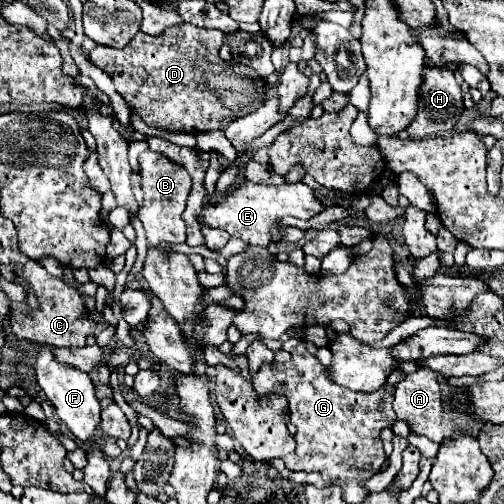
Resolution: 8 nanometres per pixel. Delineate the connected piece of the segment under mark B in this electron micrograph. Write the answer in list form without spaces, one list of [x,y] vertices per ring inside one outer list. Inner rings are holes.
[[[152,150],[140,154],[140,178],[144,190],[144,206],[138,212],[138,220],[146,230],[146,246],[148,250],[154,248],[162,254],[168,254],[170,252],[168,244],[186,242],[186,226],[182,220],[182,212],[186,208],[192,180],[180,164],[174,164],[164,154]]]

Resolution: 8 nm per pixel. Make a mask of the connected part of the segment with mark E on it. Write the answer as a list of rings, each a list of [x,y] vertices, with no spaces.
[[[240,182],[230,194],[226,194],[220,202],[210,202],[204,204],[204,208],[198,214],[198,222],[210,228],[222,228],[230,236],[240,238],[248,244],[258,244],[266,246],[270,242],[270,226],[284,218],[284,216],[294,216],[300,220],[308,220],[314,214],[324,210],[324,206],[314,198],[312,188],[308,188],[302,182],[296,184],[282,184],[282,186],[262,186],[254,182]]]

